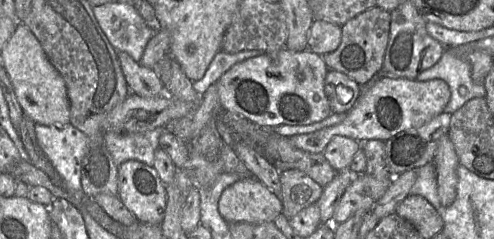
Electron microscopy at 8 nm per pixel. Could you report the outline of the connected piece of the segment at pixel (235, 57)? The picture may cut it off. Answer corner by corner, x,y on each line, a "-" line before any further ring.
247,50
233,54
222,51
218,52
210,63
203,78
193,83
194,90
202,96
210,85
216,83
234,65
260,56
261,54
264,53
257,50

